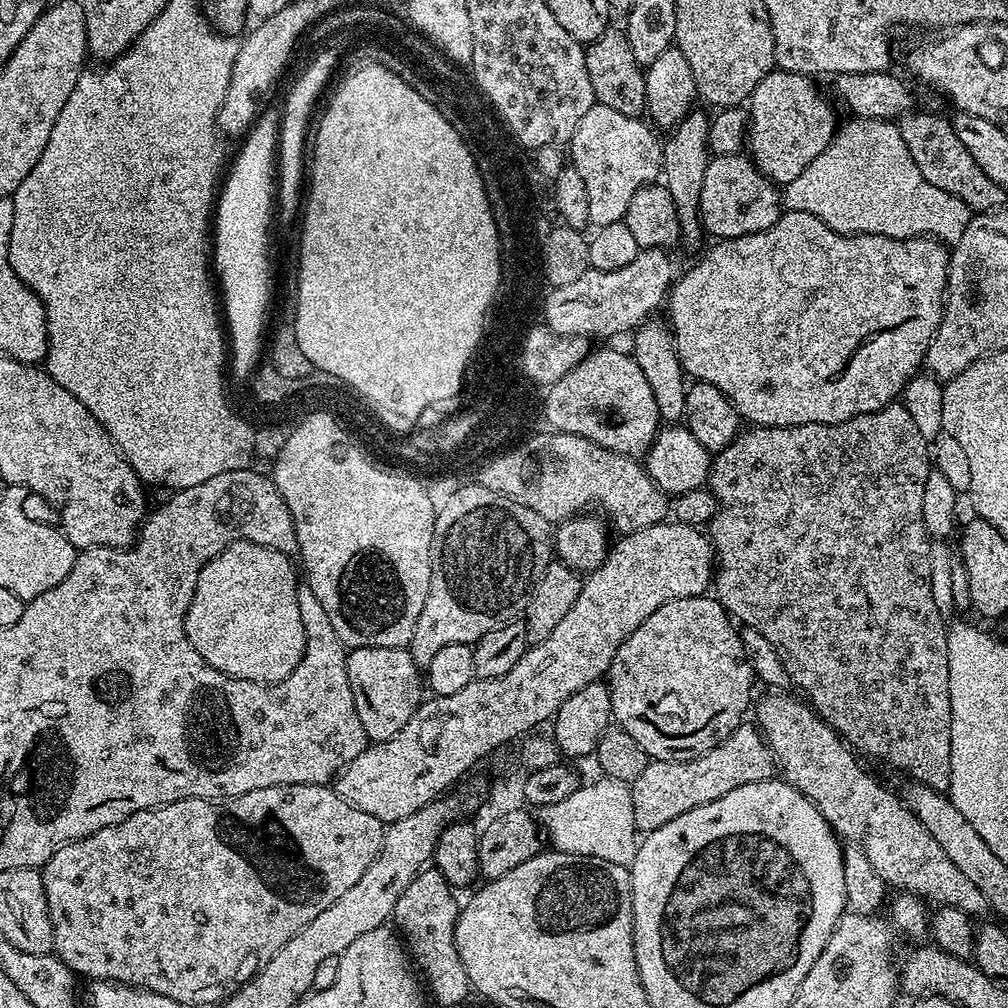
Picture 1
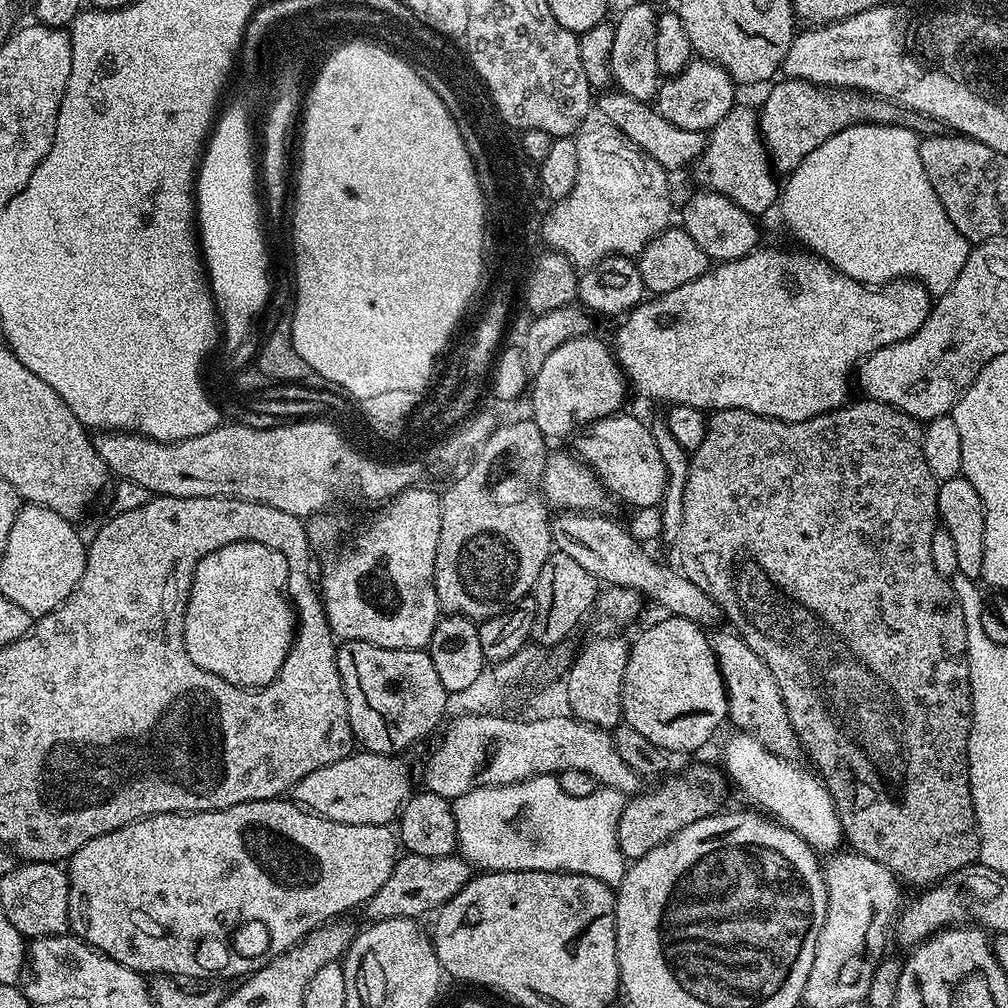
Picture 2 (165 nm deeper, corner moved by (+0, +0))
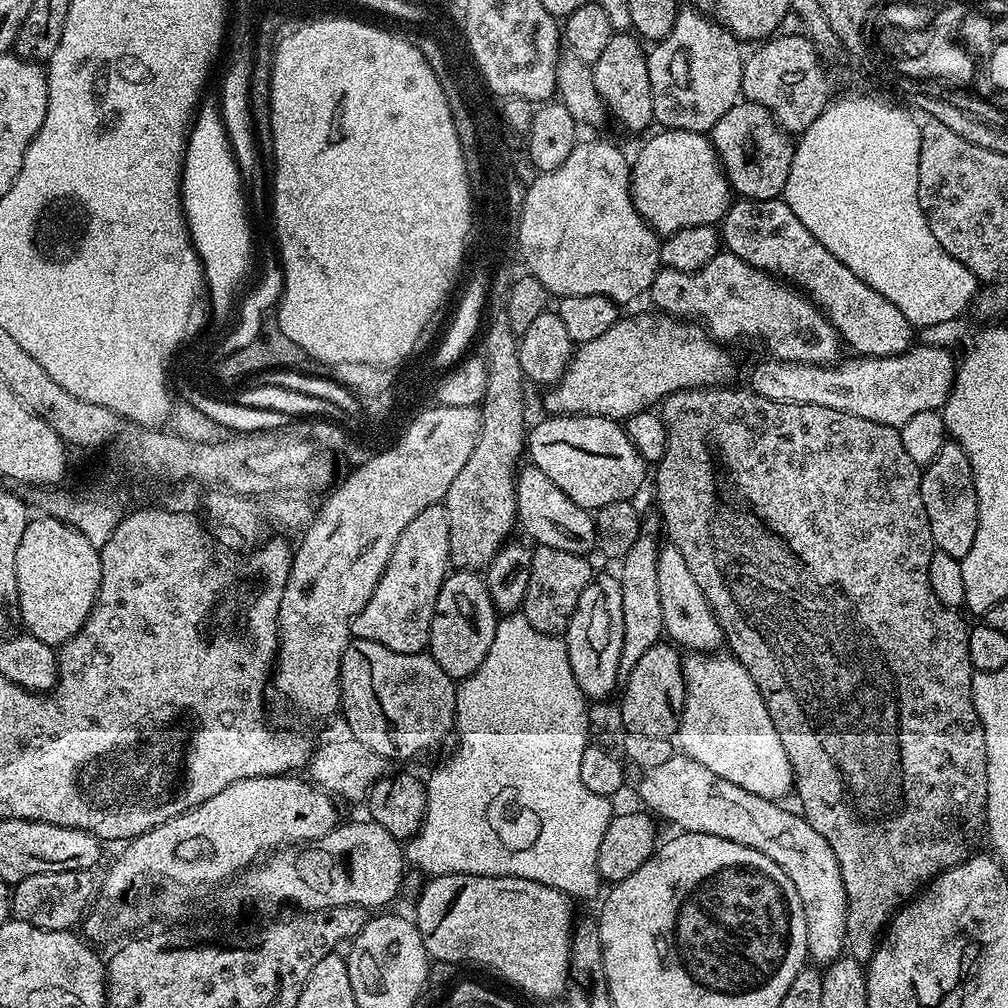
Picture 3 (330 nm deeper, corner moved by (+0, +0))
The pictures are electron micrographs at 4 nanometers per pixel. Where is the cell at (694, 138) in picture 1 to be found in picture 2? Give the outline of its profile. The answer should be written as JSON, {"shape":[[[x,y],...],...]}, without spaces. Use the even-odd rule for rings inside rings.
{"shape":[[[693,58],[681,72],[665,79],[660,85],[660,91],[654,97],[654,107],[674,126],[682,130],[694,130],[707,133],[737,103],[734,81],[727,70],[717,64],[711,64],[709,60]]]}

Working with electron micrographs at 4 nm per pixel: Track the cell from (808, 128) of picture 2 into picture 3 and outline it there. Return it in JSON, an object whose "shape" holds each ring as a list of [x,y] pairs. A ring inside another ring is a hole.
{"shape":[[[738,102],[712,128],[710,139],[728,187],[737,197],[745,200],[774,200],[783,193],[790,174],[794,151],[789,133],[781,130],[774,117],[762,106],[751,102]]]}

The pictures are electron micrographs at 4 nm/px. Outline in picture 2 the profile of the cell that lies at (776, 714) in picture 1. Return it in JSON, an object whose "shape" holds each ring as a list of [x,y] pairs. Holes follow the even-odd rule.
{"shape":[[[735,631],[711,633],[712,652],[716,656],[716,665],[724,679],[724,693],[728,695],[729,721],[733,720],[739,731],[746,732],[758,742],[766,746],[774,754],[785,758],[795,757],[798,752],[798,741],[794,734],[794,728],[790,726],[790,720],[786,714],[786,708],[782,702],[782,696],[778,690],[778,682],[770,674],[766,662],[746,646],[741,636]]]}

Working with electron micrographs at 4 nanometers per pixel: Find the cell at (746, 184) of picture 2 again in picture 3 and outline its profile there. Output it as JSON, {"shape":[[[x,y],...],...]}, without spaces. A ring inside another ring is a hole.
{"shape":[[[677,128],[660,130],[640,148],[636,160],[631,161],[632,169],[632,205],[638,214],[651,226],[653,232],[661,238],[674,235],[678,230],[686,230],[694,226],[711,224],[719,225],[728,212],[729,204],[733,203],[734,193],[728,187],[724,170],[711,139],[702,132],[687,132]]]}

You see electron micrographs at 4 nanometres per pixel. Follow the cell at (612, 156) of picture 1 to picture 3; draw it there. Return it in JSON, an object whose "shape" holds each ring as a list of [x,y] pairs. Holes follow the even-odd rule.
{"shape":[[[581,139],[570,150],[570,158],[558,166],[558,170],[550,170],[548,176],[538,178],[536,188],[532,187],[532,192],[528,192],[528,208],[524,208],[522,217],[522,226],[520,227],[520,239],[516,242],[518,253],[524,259],[524,264],[529,268],[527,270],[533,280],[541,285],[545,293],[554,294],[553,297],[561,296],[581,296],[582,294],[598,294],[613,300],[616,305],[624,306],[631,300],[636,300],[640,295],[647,293],[652,287],[656,273],[660,271],[662,265],[660,262],[661,237],[653,232],[650,225],[638,214],[638,210],[632,205],[632,169],[630,167],[629,157],[624,157],[624,152],[620,148],[615,148],[608,140],[584,140]]]}

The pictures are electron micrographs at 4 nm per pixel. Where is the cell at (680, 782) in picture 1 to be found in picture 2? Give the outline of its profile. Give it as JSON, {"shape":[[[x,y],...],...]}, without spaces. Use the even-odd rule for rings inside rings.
{"shape":[[[696,764],[677,776],[669,775],[661,779],[657,788],[652,788],[649,792],[641,791],[625,803],[622,818],[618,818],[618,846],[625,861],[631,862],[650,854],[654,846],[666,842],[671,836],[678,834],[678,830],[690,826],[690,822],[715,816],[721,811],[720,799],[724,796],[726,776],[719,767],[716,768],[711,768],[708,764]]]}

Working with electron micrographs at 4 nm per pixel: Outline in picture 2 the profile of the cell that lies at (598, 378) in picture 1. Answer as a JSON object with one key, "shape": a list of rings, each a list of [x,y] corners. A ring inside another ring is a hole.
{"shape":[[[583,334],[571,337],[561,343],[542,363],[542,368],[534,375],[530,384],[530,396],[532,392],[532,412],[530,418],[538,426],[538,430],[546,438],[552,436],[571,437],[574,430],[581,426],[587,426],[594,420],[601,420],[604,416],[619,413],[624,404],[624,388],[626,389],[626,377],[616,362],[613,349],[608,348],[600,340],[595,340],[592,334]]]}

